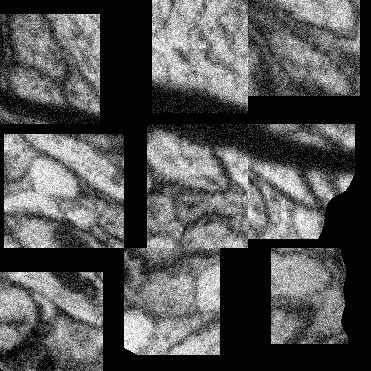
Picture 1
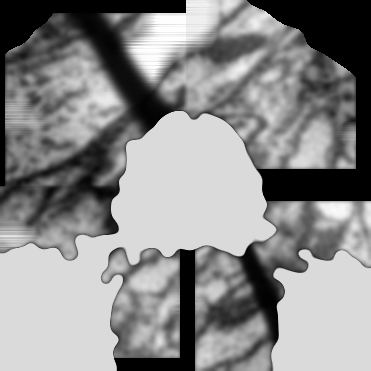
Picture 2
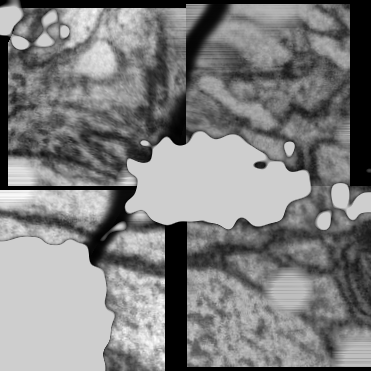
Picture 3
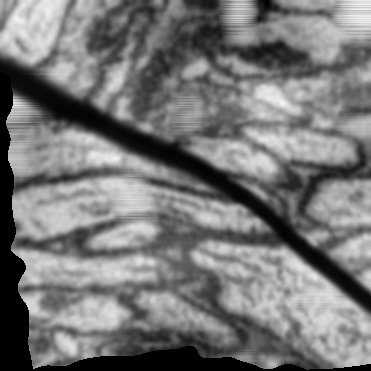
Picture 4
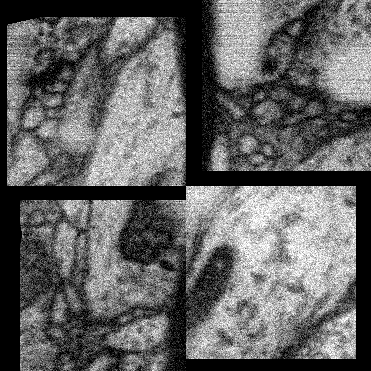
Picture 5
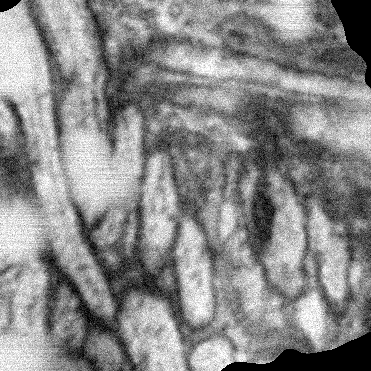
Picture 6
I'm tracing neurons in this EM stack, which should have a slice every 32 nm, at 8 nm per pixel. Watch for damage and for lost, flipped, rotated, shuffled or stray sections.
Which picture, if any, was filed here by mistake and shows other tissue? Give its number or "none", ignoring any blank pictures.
5

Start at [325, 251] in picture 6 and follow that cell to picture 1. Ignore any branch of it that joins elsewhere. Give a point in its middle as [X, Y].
[1, 317]

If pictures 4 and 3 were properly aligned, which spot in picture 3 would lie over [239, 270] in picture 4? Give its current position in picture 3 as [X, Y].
[135, 302]

